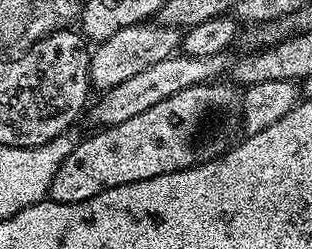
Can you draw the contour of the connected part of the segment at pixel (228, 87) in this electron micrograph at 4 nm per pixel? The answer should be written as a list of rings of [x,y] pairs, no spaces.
[[[209,80],[194,88],[182,88],[182,92],[174,92],[174,96],[162,100],[162,104],[154,104],[154,108],[139,116],[133,116],[123,124],[97,129],[92,132],[96,134],[84,140],[82,138],[54,176],[51,201],[90,200],[90,196],[98,196],[98,192],[106,192],[122,184],[134,184],[138,180],[150,180],[150,176],[162,176],[191,166],[200,166],[203,162],[219,158],[225,150],[231,150],[242,134],[242,94],[231,81],[222,81],[224,80]]]

